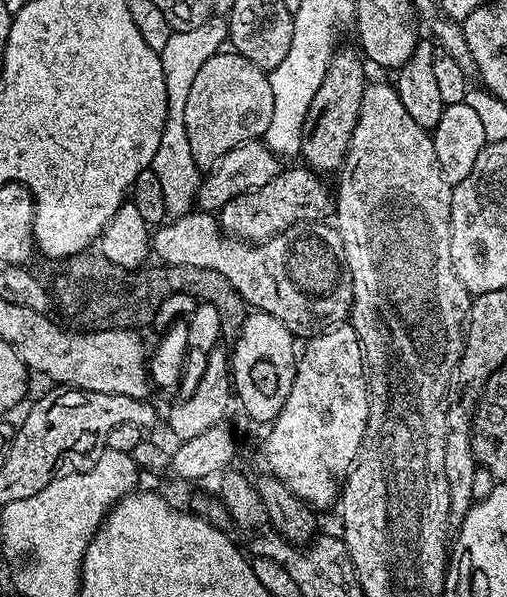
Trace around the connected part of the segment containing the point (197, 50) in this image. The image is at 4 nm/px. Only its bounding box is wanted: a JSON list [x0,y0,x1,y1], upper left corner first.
[150,17,230,216]

